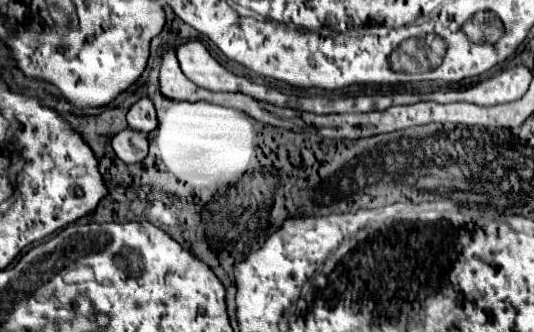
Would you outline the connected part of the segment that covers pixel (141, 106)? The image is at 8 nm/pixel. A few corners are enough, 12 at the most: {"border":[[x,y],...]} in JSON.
{"border":[[141,97],[129,111],[127,123],[149,133],[157,127],[155,105]]}

